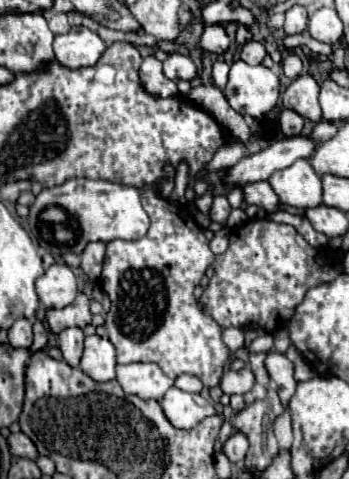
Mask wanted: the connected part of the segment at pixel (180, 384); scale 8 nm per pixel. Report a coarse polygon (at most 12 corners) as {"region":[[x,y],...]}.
{"region":[[184,373],[176,379],[176,387],[200,393],[202,381]]}

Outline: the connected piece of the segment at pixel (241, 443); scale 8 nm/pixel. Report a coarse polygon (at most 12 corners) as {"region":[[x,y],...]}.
{"region":[[232,435],[224,443],[224,453],[232,463],[244,461],[248,439]]}

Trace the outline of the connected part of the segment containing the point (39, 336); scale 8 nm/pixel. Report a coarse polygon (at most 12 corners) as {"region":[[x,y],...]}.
{"region":[[34,321],[32,351],[46,345],[46,331],[42,321]]}

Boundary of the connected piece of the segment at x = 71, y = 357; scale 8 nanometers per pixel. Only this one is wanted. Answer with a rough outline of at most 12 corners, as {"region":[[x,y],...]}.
{"region":[[64,329],[58,347],[70,367],[78,367],[84,351],[84,333]]}

